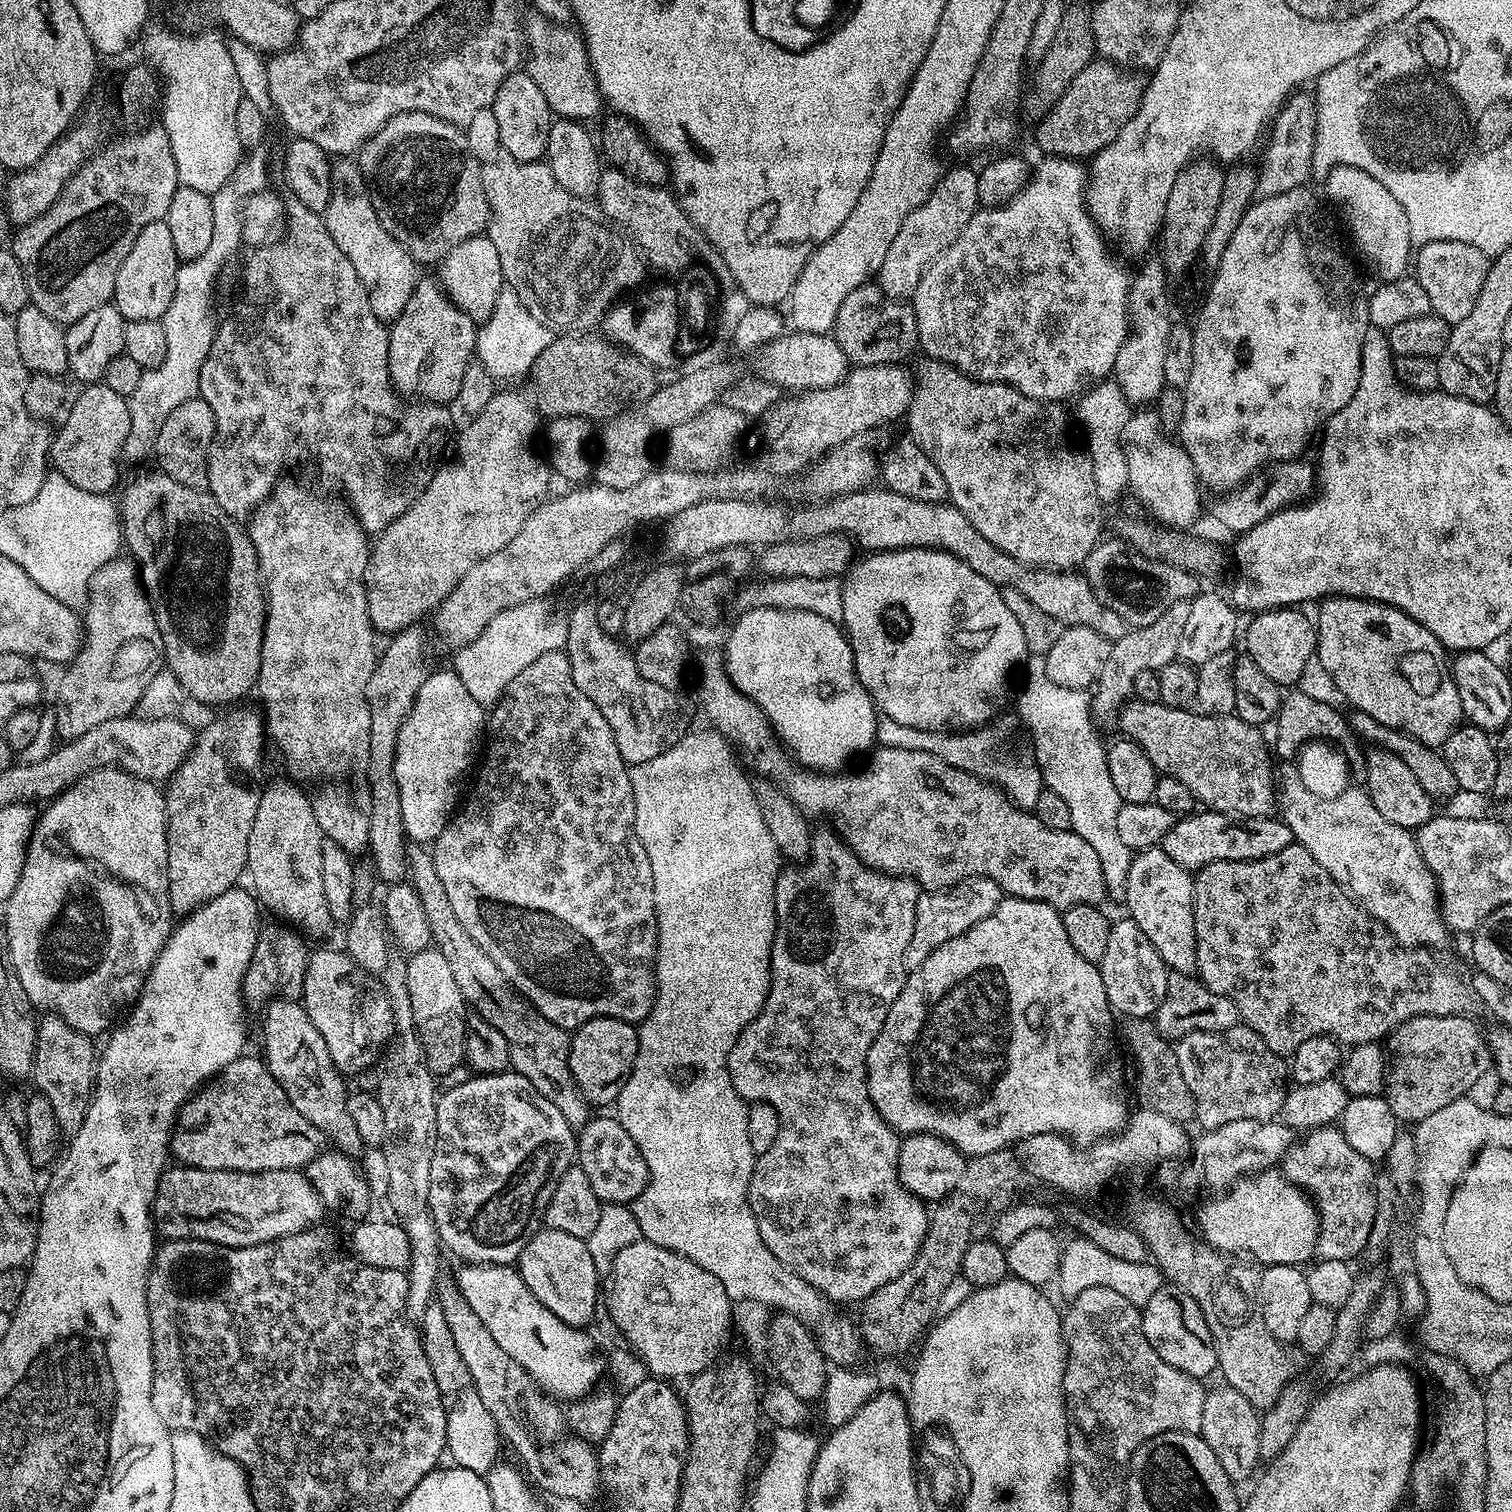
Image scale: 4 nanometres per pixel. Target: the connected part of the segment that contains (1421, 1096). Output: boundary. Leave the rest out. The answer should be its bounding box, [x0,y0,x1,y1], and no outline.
[1383,1016,1493,1121]

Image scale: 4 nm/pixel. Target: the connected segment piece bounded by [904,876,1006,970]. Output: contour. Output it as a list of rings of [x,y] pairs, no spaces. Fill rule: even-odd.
[[[975,876],[952,888],[921,891],[914,914],[914,934],[910,934],[910,946],[906,946],[904,955],[905,969],[922,966],[922,962],[926,962],[926,958],[930,958],[930,954],[942,946],[942,942],[963,936],[966,930],[970,930],[970,926],[982,922],[982,918],[990,918],[1005,896],[998,882],[985,876]]]

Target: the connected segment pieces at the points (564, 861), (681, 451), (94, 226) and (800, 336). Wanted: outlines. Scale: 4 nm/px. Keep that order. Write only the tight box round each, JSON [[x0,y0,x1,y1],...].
[[430,650,658,1030],[663,402,750,474],[10,126,180,326],[759,330,850,390]]

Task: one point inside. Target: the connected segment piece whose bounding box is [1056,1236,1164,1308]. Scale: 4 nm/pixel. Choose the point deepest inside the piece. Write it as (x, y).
(1082, 1265)

